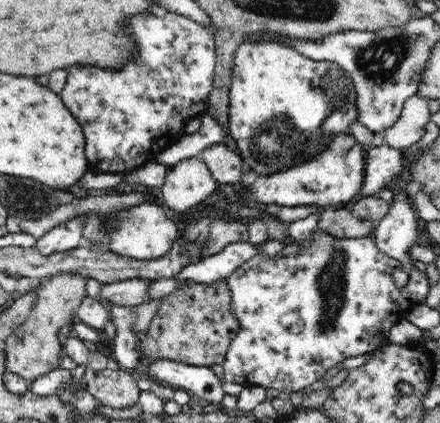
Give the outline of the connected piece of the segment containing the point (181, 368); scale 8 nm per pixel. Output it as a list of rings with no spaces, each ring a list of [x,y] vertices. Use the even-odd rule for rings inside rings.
[[[169,358],[151,360],[149,373],[174,389],[191,391],[211,407],[217,407],[225,398],[224,381],[213,367],[195,367]]]

